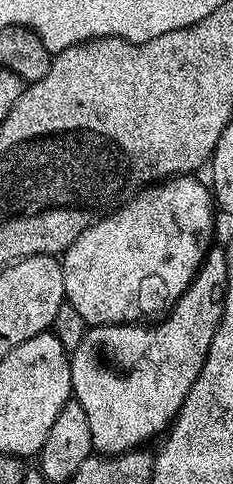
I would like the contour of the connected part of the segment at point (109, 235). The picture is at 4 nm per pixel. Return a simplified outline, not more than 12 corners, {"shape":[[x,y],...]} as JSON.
{"shape":[[207,182],[134,194],[61,254],[87,326],[150,323],[214,237]]}

